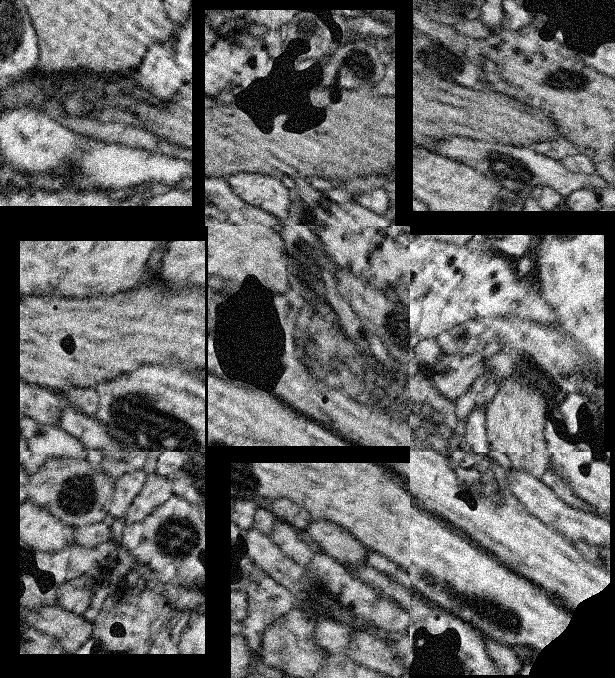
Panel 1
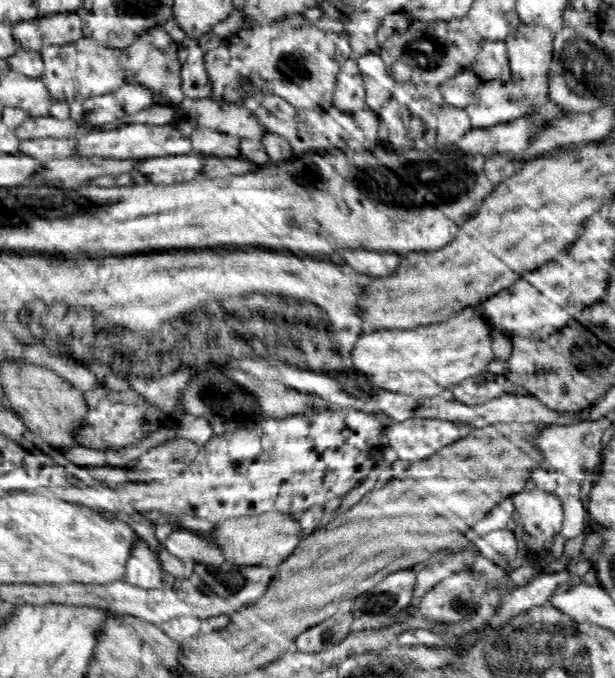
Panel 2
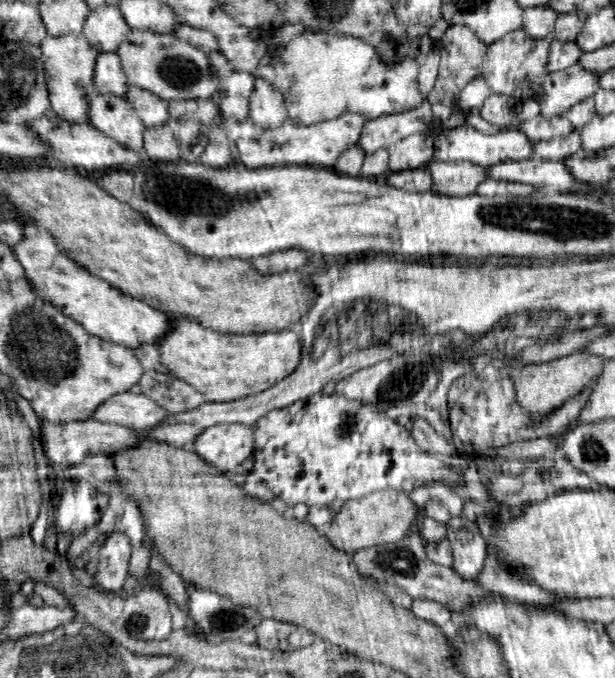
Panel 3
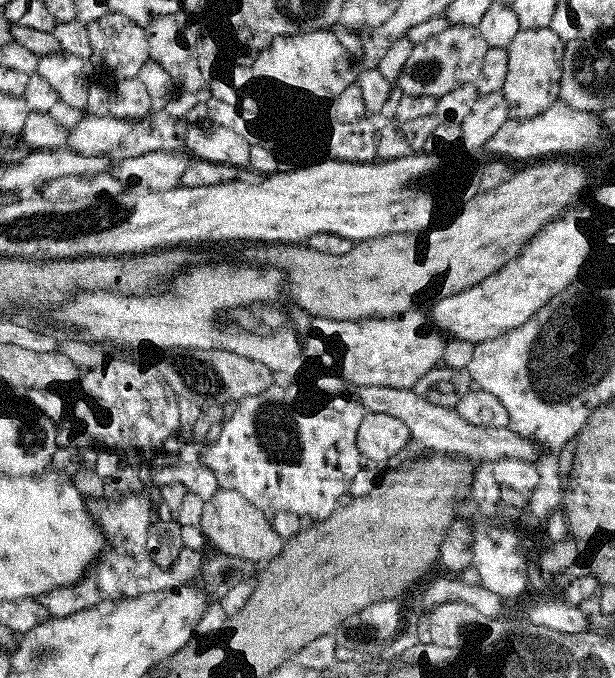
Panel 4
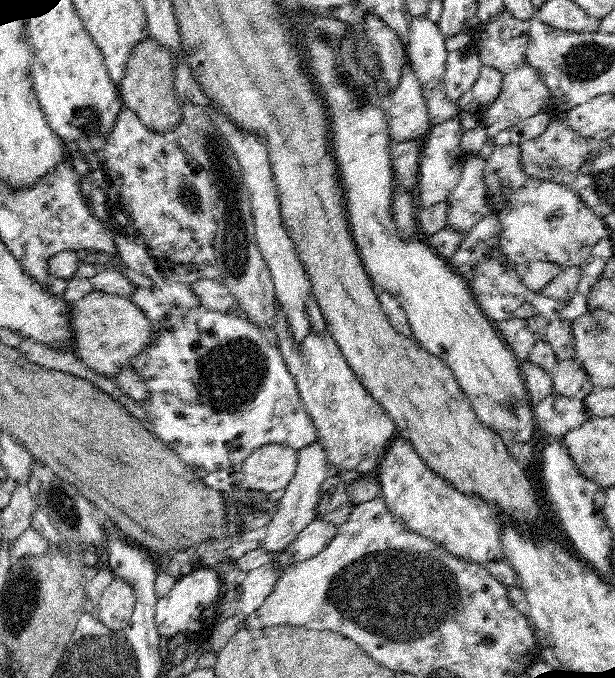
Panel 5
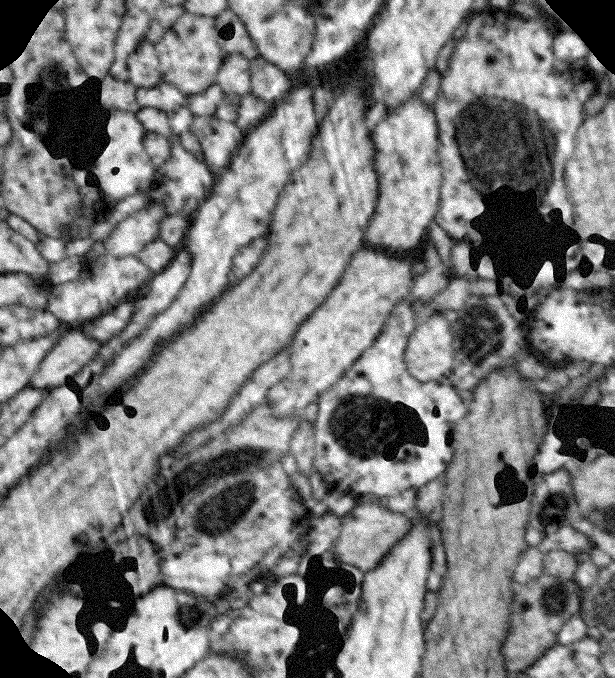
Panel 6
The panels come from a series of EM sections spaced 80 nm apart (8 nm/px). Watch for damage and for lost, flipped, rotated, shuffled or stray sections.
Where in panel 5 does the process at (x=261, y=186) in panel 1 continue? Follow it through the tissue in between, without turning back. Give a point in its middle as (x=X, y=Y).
(x=267, y=469)

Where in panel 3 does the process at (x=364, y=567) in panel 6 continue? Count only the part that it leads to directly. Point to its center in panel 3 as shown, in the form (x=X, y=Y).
(x=387, y=515)

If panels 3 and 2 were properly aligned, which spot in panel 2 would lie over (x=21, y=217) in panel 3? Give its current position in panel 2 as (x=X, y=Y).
(x=595, y=204)

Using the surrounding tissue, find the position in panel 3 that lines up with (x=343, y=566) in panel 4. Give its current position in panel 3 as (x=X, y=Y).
(x=264, y=559)

